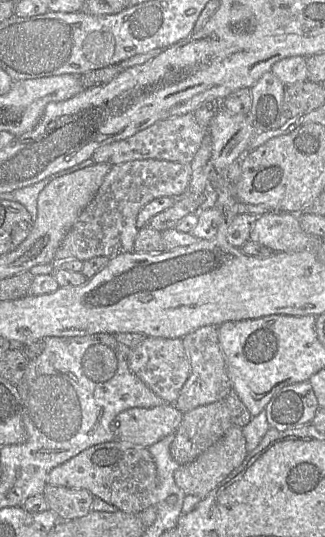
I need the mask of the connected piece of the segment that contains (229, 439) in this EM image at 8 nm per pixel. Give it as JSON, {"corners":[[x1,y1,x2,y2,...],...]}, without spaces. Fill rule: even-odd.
{"corners":[[232,425,221,439,205,450,194,461,179,466,174,473,175,483,186,495,193,495,203,499,241,466,248,453,242,427]]}

